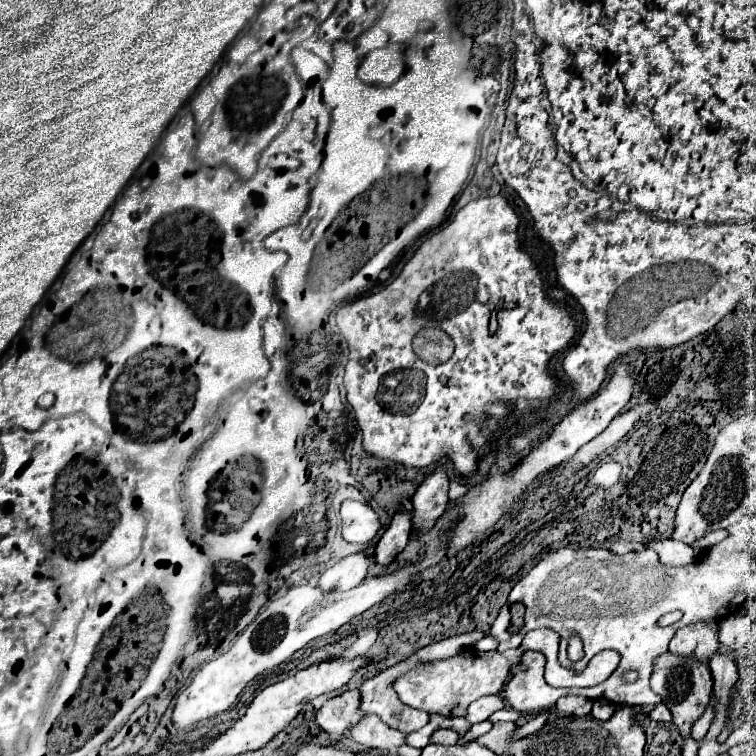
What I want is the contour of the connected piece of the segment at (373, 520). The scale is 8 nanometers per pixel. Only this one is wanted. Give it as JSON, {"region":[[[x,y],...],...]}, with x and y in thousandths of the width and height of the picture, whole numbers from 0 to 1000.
{"region":[[[455,663],[450,668],[450,687],[452,687],[452,710],[466,718],[489,718],[500,700],[503,689],[500,681],[492,676],[489,668],[476,663]]]}

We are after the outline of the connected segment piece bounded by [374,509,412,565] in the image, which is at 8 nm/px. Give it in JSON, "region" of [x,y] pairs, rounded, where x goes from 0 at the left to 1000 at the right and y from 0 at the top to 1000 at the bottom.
{"region":[[[526,673],[497,721],[497,731],[495,731],[497,745],[503,745],[503,747],[519,745],[519,739],[537,724],[542,702],[545,702],[542,676]]]}

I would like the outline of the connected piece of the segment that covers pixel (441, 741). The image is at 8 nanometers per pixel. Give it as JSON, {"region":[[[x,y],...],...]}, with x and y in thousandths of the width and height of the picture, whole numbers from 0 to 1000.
{"region":[[[579,964],[579,967],[574,967],[569,980],[579,983],[579,985],[601,985],[606,980],[606,972],[595,964]]]}

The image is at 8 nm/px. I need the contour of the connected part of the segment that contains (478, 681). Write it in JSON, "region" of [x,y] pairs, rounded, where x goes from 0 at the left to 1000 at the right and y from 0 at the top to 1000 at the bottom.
{"region":[[[616,858],[608,864],[608,869],[595,869],[593,874],[577,874],[577,880],[556,880],[556,885],[545,885],[545,890],[534,890],[534,896],[526,896],[519,906],[524,909],[524,917],[532,930],[561,938],[566,943],[585,943],[585,946],[606,946],[611,948],[616,943],[616,935],[640,922],[661,917],[669,898],[672,885],[677,877],[685,877],[690,869],[688,858],[675,858],[669,866],[659,861],[627,861]]]}

